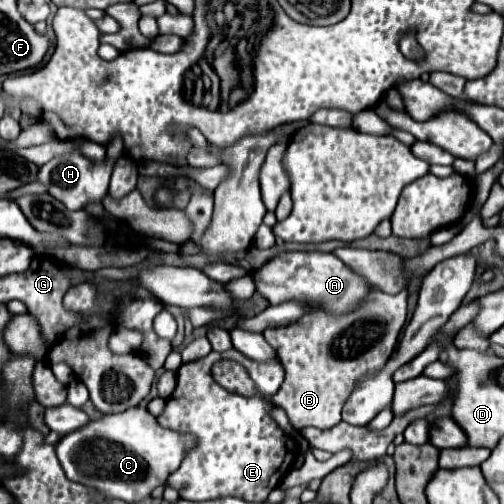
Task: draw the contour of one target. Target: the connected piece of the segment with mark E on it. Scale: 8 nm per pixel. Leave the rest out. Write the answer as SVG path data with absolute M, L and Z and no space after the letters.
M235 348L225 352L211 352L193 362L183 362L177 370L177 388L169 396L165 410L157 416L157 422L165 428L195 434L199 444L169 476L167 484L175 488L183 500L193 502L227 496L247 502L263 502L289 472L295 458L295 444L271 420L269 410L273 408L273 404L269 400L265 400L263 396L243 398L239 394L231 394L213 380L211 366L221 358L243 364L249 376L255 380L259 394L271 396L283 382L283 366L277 358L269 362L255 362Z

